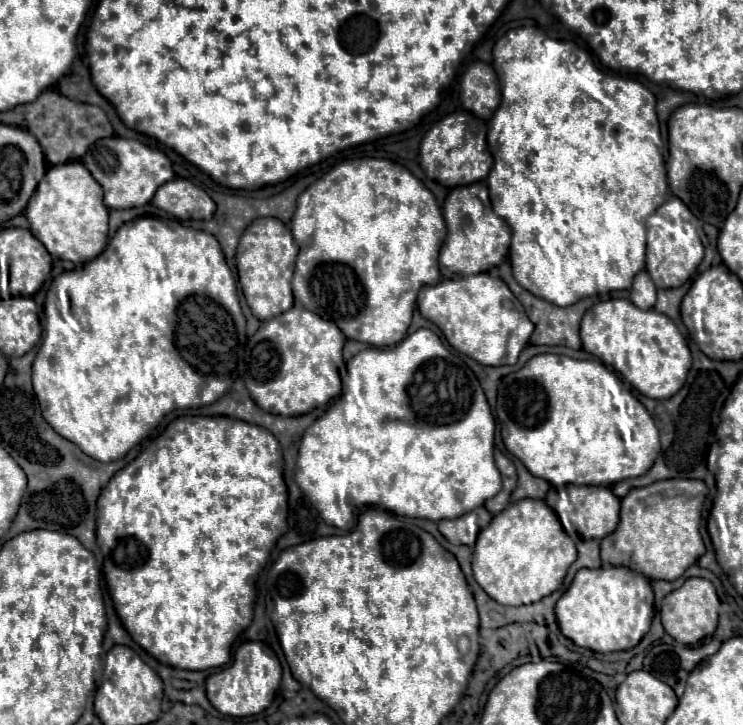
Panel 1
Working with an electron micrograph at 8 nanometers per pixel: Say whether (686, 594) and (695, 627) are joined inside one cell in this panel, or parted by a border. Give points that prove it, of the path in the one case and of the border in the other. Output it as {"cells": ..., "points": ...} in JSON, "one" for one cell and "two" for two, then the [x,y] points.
{"cells":"one","points":[[681,599],[693,626]]}

